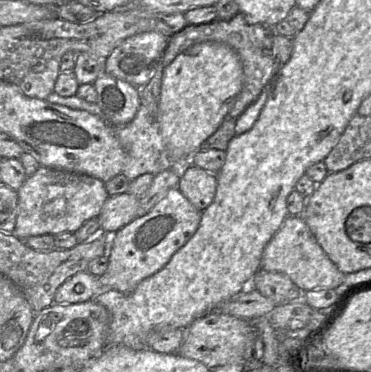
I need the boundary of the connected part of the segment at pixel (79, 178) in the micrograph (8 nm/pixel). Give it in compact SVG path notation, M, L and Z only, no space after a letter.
M42 165L34 174L26 178L22 186L17 190L17 193L18 216L13 234L23 241L30 236L56 235L63 232L74 233L87 220L99 216L104 202L109 197L105 188L105 182L98 178Z

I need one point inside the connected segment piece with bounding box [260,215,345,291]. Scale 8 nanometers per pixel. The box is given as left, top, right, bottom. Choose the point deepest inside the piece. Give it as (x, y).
(293, 250)

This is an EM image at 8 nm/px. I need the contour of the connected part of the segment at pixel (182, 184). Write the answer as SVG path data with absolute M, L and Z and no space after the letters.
M193 164L182 169L178 189L199 211L205 210L213 201L217 188L217 173L209 173Z

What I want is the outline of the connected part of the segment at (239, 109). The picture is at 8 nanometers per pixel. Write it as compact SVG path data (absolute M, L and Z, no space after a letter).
M240 12L228 21L216 19L210 23L187 25L169 38L161 62L157 64L155 72L147 85L142 87L140 102L146 106L157 123L159 123L159 102L164 68L180 53L194 44L217 41L229 45L238 53L242 62L244 73L242 89L236 96L228 116L225 117L219 128L200 147L202 150L217 149L226 151L230 140L235 136L237 118L253 103L260 91L275 78L280 68L280 64L272 55L272 35L270 33L272 33L272 30L265 25L249 24Z

